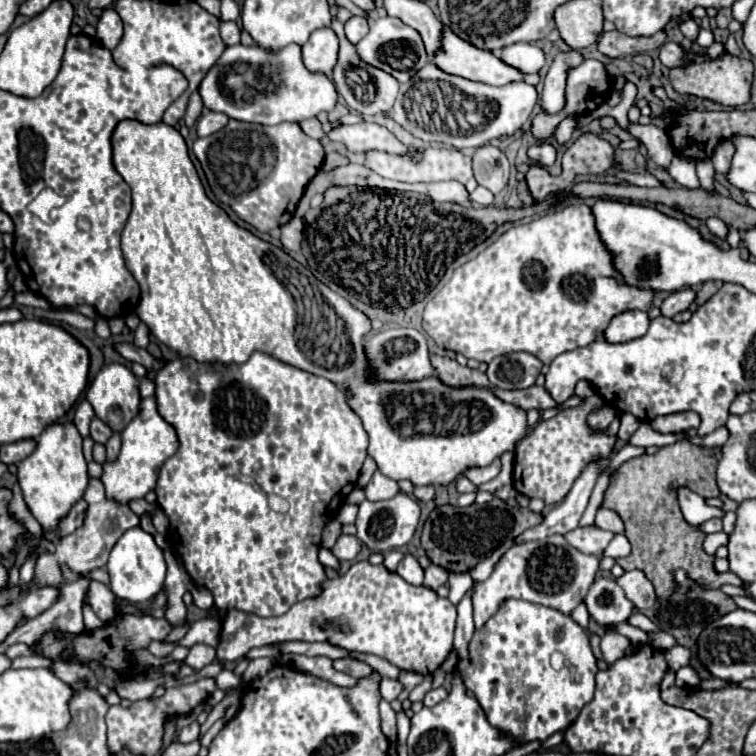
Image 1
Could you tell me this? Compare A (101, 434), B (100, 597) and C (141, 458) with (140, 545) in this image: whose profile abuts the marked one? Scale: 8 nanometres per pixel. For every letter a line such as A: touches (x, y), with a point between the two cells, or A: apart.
A: apart
B: touches (111, 590)
C: apart

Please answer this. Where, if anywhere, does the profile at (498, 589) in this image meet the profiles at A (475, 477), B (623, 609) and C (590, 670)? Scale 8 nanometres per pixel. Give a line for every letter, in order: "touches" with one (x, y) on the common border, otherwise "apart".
A: apart
B: touches (589, 587)
C: touches (527, 601)

